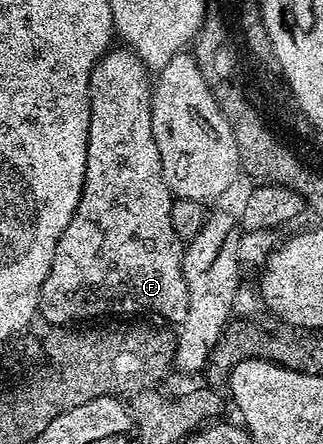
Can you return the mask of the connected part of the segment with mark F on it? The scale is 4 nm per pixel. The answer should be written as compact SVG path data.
M116 49L108 50L107 54L99 59L99 63L93 69L91 74L91 116L89 117L89 145L87 146L87 156L85 157L85 185L81 189L81 201L77 201L77 213L73 213L73 221L69 221L69 226L66 227L65 233L61 233L61 241L57 241L57 249L53 253L53 265L49 269L49 277L45 277L45 285L41 289L41 297L39 298L39 315L47 323L52 323L50 326L55 329L63 329L68 325L83 325L88 321L99 321L102 315L115 315L118 311L124 311L124 316L127 317L151 317L147 315L160 315L163 320L171 325L178 325L185 321L185 313L189 313L189 289L185 285L185 273L183 272L183 248L184 240L180 239L179 235L173 229L173 221L171 220L171 204L173 196L171 191L165 185L165 177L163 176L163 166L161 165L161 153L157 153L157 141L153 141L153 117L151 116L151 88L152 80L149 78L149 68L144 65L139 56L134 50L123 49L127 51L115 51Z

